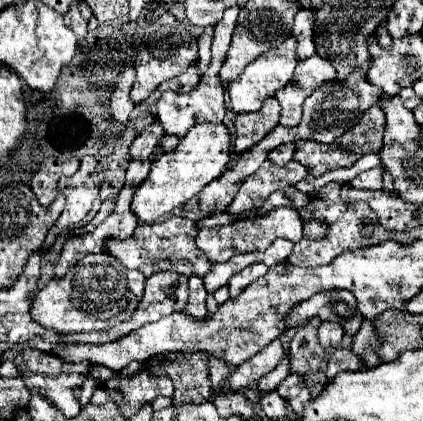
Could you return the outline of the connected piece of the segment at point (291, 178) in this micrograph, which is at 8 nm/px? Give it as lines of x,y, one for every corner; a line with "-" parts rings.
267,160
255,174
243,180
237,196
233,198
233,202
225,212
243,214
247,210
259,208
269,198
269,194
273,194
275,190
283,190
285,186
295,186
305,176
307,176
307,168
297,164
295,160
283,168
277,168
273,162

